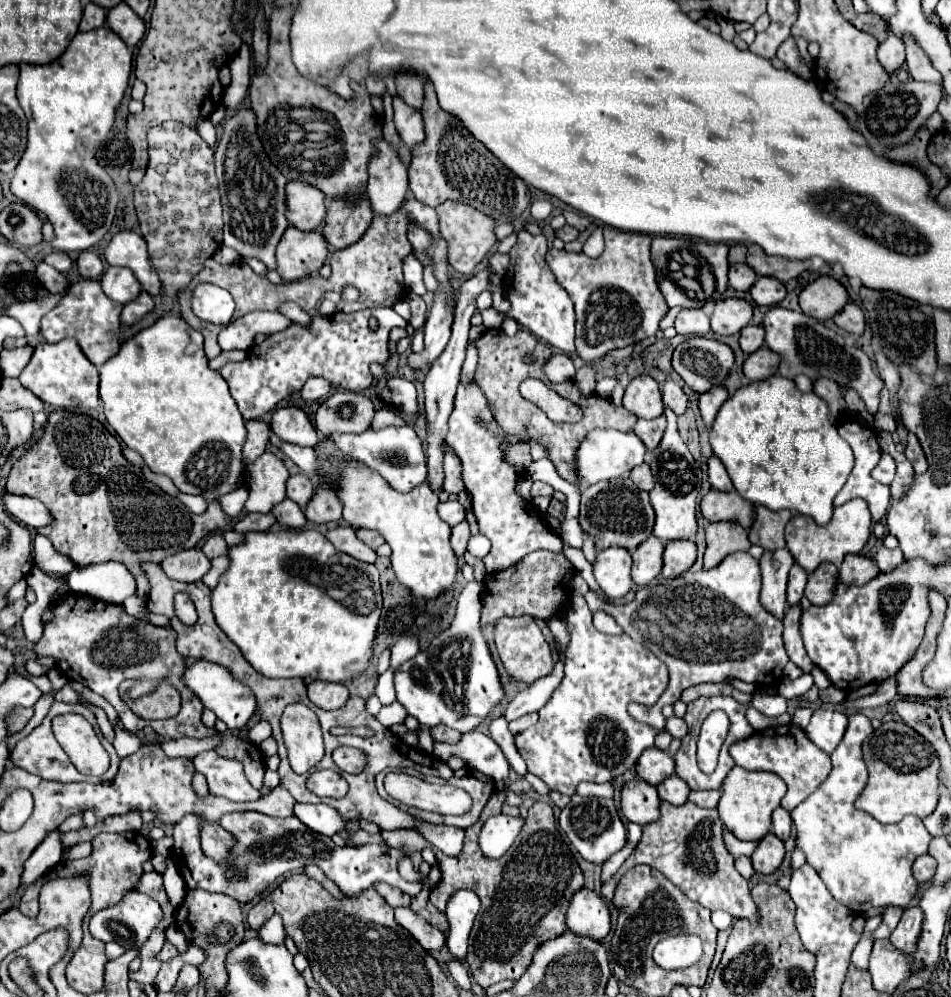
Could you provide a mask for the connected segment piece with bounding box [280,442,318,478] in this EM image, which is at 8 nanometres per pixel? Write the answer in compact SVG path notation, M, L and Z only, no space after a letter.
M280 442L280 450L294 462L300 466L300 470L308 476L308 478L316 478L318 476L318 462L316 462L316 452L314 448L302 448L296 444L288 444L288 442Z

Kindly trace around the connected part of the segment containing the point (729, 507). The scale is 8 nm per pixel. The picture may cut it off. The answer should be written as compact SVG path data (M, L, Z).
M710 490L700 502L700 512L708 522L730 520L742 524L744 528L750 528L754 520L754 506L744 500L738 492Z

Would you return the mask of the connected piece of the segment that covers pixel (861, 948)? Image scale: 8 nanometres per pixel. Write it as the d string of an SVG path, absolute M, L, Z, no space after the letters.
M882 914L866 920L866 928L862 932L862 940L858 942L858 946L852 952L852 964L858 970L868 970L868 958L870 958L870 950L872 950L872 932L876 930L876 926L880 922L882 922Z

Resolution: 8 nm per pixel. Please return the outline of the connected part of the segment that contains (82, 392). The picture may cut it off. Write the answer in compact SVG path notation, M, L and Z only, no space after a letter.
M64 338L56 344L42 342L36 346L32 360L20 374L20 382L34 392L42 402L70 411L84 413L88 409L100 406L98 396L98 370L96 366L82 354L78 342L74 338Z

